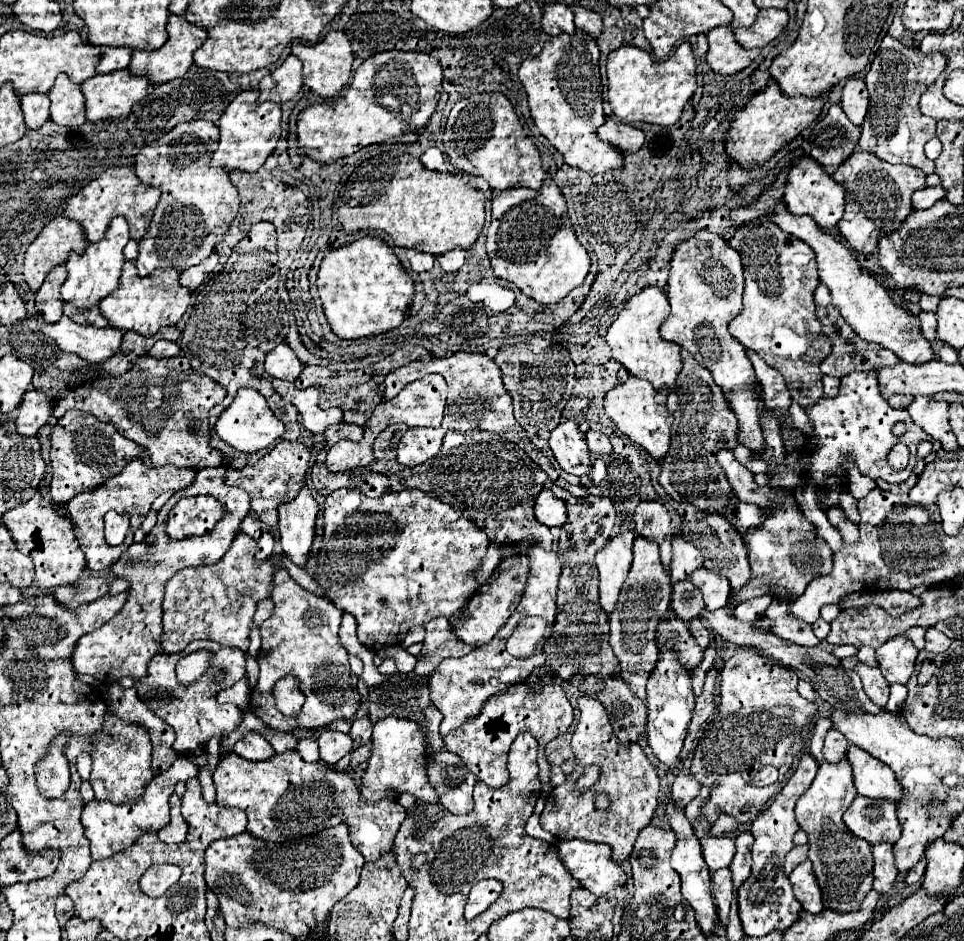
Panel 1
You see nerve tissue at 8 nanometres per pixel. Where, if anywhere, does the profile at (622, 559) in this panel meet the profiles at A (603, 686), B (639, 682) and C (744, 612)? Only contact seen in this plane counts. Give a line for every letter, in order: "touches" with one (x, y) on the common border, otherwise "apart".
A: touches (597, 578)
B: touches (626, 577)
C: apart

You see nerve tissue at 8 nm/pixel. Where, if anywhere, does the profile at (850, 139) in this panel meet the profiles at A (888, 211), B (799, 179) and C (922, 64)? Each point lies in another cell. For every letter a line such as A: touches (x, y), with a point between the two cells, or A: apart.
A: touches (844, 161)
B: touches (820, 164)
C: touches (859, 137)

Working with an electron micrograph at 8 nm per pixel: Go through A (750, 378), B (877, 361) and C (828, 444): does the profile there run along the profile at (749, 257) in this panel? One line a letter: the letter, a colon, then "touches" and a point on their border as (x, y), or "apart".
A: touches (741, 296)
B: touches (822, 330)
C: touches (814, 403)

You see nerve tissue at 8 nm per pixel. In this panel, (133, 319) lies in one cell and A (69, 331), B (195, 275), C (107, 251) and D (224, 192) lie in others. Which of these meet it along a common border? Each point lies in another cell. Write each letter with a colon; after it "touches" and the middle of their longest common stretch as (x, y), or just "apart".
A: touches (117, 328)
B: touches (182, 284)
C: touches (117, 286)
D: touches (153, 270)

